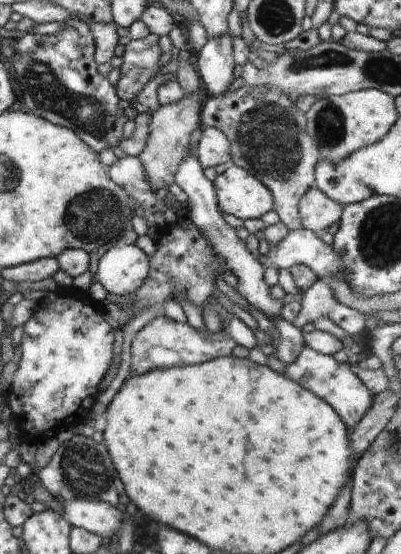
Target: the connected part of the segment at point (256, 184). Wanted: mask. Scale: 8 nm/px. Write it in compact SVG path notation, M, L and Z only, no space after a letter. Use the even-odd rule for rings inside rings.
M233 165L213 181L221 212L242 220L260 218L273 209L272 193L254 175Z

